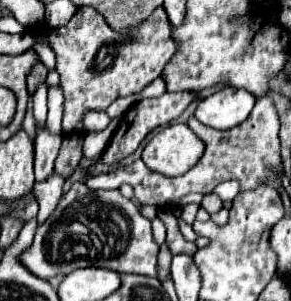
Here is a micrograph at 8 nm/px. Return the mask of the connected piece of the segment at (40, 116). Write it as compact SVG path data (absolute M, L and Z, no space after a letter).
M41 82L33 92L33 112L35 122L45 122L47 118L47 82Z

